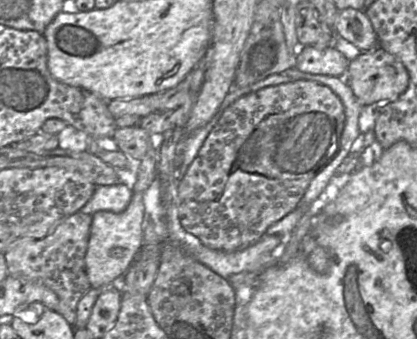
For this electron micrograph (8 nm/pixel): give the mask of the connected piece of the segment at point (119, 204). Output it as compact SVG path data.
M123 184L100 185L80 211L90 216L102 210L120 213L128 207L131 198L132 190Z

